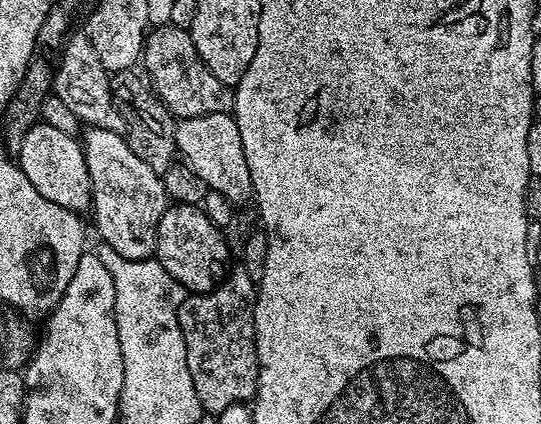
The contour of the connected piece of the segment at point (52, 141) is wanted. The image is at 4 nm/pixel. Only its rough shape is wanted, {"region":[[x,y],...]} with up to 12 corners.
{"region":[[33,125],[16,160],[44,199],[91,208],[78,137]]}

